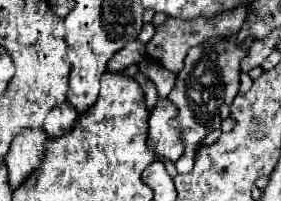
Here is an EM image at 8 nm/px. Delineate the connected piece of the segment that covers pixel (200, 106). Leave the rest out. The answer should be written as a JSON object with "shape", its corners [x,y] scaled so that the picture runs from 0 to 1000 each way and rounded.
{"shape":[[[833,169],[811,189],[747,189],[676,239],[655,299],[655,338],[633,368],[626,428],[598,478],[633,527],[633,577],[612,607],[626,637],[648,647],[648,687],[662,716],[662,766],[626,806],[626,846],[641,866],[683,836],[690,756],[712,706],[776,637],[783,597],[819,577],[819,517],[854,438],[854,299],[883,269],[890,219],[897,189],[875,189],[861,219],[847,219],[847,179]]]}

